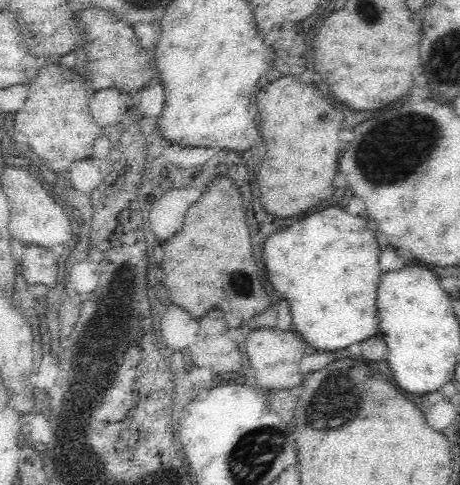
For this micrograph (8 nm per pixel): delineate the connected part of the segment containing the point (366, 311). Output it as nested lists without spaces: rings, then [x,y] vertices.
[[[327,207],[313,213],[289,229],[275,231],[263,245],[263,261],[267,269],[267,279],[273,283],[275,291],[285,297],[291,305],[295,333],[307,341],[310,350],[337,351],[345,349],[355,341],[365,341],[380,333],[377,318],[377,285],[381,279],[379,267],[379,245],[373,237],[373,231],[367,227],[365,219],[349,215],[343,207]]]

